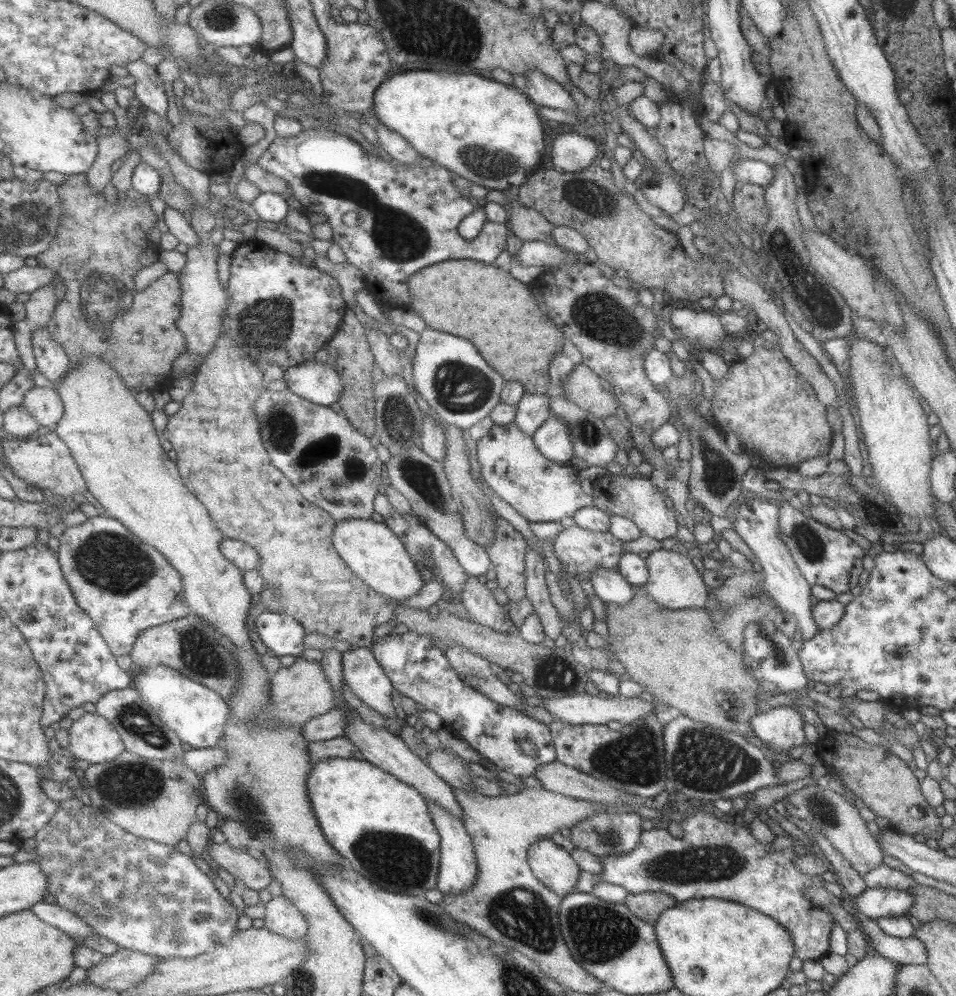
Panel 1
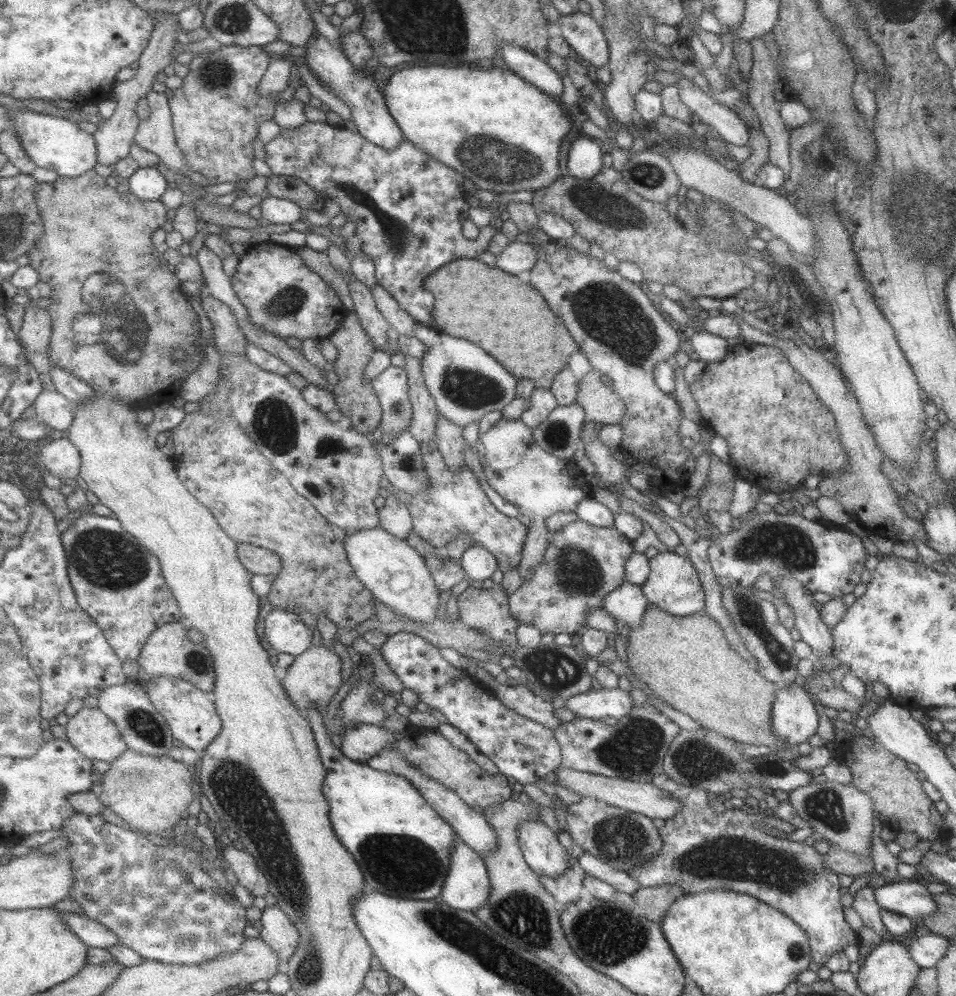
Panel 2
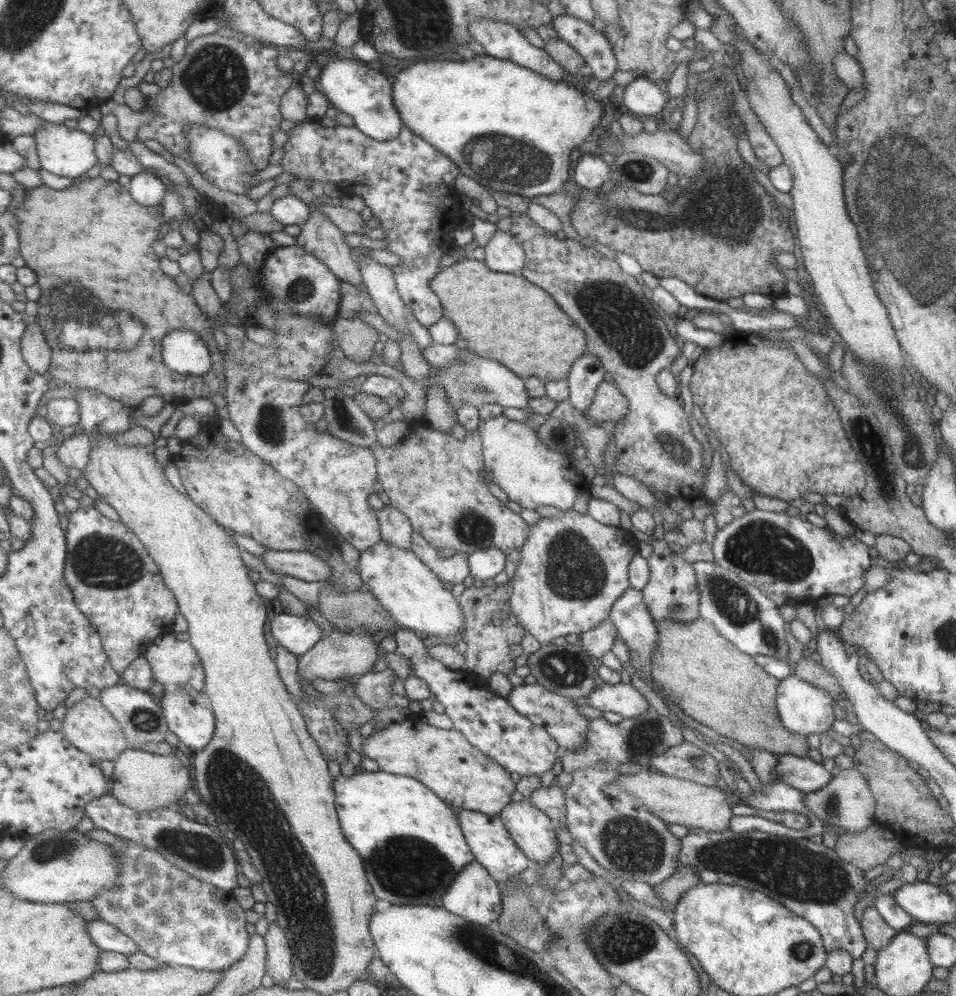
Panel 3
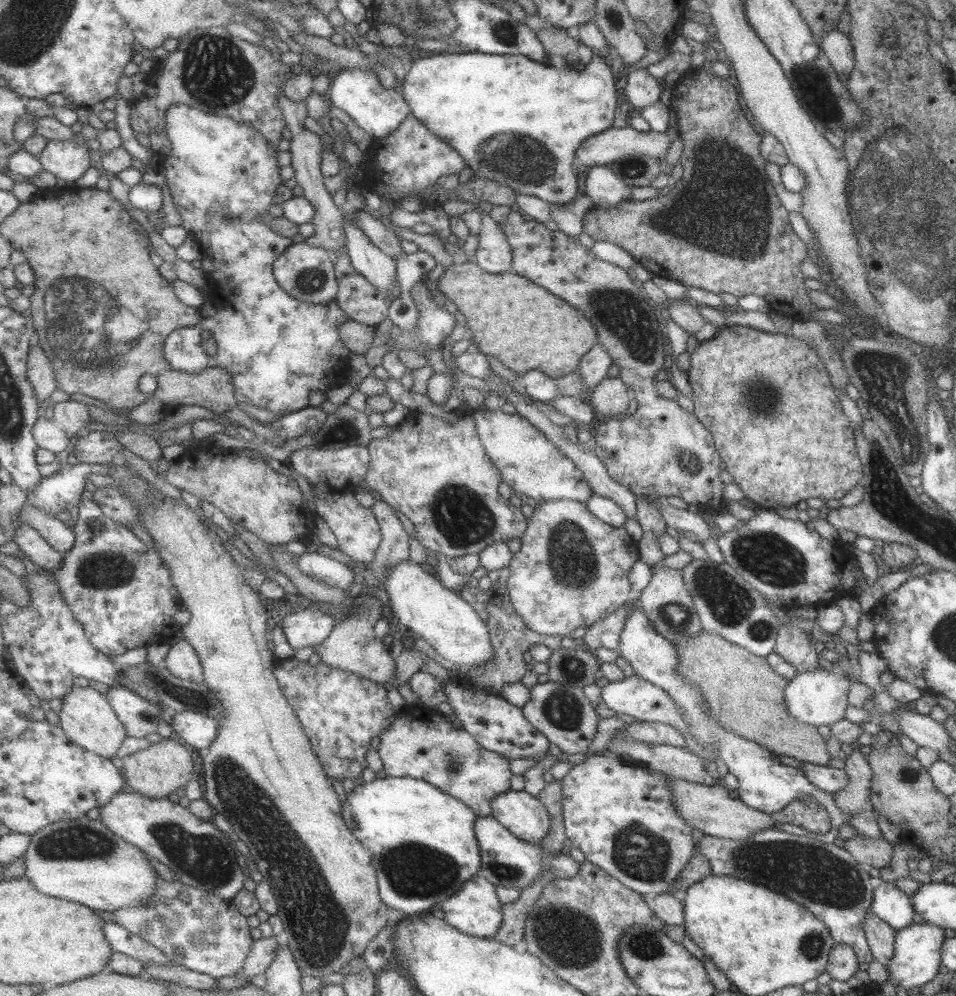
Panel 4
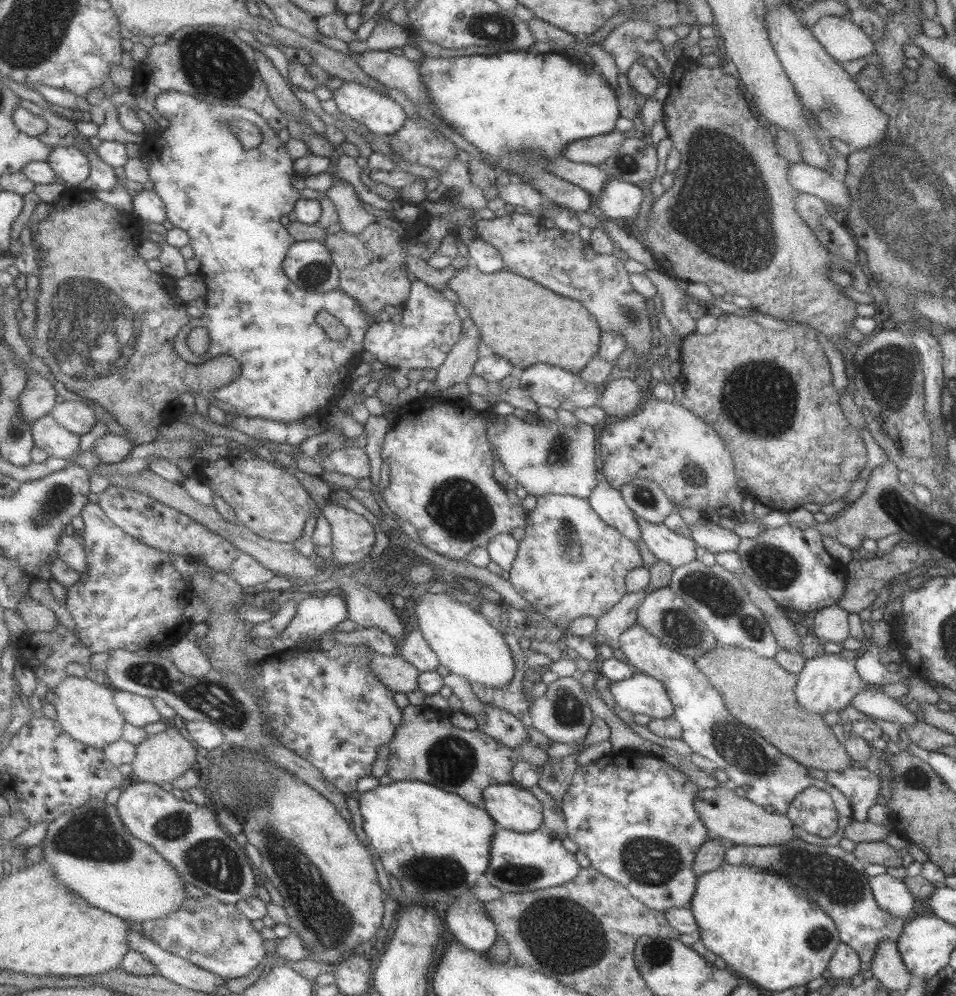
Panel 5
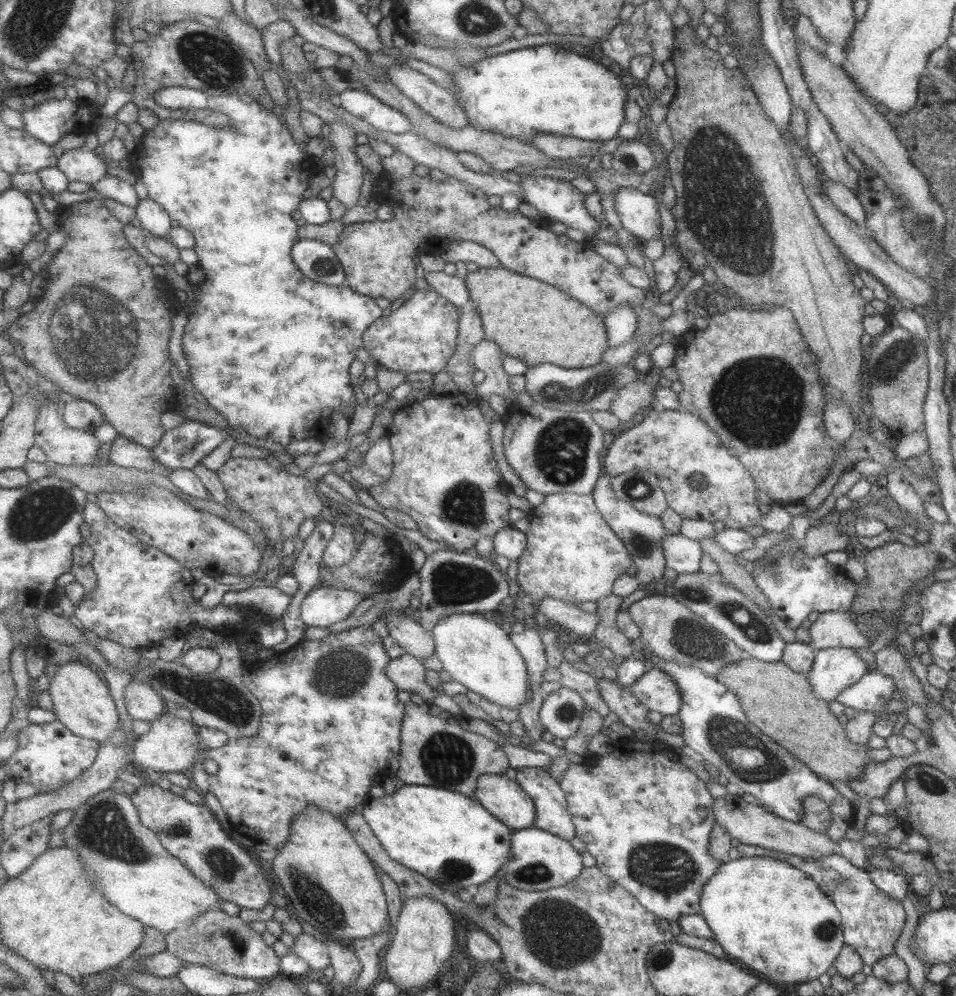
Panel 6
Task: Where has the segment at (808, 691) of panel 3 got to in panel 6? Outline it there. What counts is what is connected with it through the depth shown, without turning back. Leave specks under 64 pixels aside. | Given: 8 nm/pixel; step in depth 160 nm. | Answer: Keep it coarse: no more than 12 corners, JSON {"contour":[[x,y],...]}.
{"contour":[[849,648],[816,650],[812,693],[827,703],[866,672]]}

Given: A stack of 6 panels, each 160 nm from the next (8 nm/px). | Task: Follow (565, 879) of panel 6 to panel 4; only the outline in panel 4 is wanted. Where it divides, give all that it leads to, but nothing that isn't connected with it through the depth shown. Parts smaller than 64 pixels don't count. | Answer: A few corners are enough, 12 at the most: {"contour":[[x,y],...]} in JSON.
{"contour":[[477,816],[480,874],[517,887],[536,876],[575,876],[580,862],[513,836]]}

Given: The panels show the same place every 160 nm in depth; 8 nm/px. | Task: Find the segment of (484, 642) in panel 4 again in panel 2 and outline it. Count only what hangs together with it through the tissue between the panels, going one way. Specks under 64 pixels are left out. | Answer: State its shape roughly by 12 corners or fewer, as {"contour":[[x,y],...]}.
{"contour":[[377,527],[346,534],[359,580],[395,614],[442,612],[424,558]]}

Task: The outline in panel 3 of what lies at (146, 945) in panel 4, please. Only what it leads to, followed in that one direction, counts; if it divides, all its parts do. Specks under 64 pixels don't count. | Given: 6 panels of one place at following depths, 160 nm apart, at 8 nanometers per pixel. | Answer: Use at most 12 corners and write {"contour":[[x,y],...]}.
{"contour":[[102,918],[88,931],[101,951],[141,951],[130,936]]}

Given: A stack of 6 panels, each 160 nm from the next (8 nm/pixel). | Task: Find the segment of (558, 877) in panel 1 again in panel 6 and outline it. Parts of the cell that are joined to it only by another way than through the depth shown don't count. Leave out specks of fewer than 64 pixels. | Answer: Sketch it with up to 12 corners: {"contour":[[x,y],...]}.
{"contour":[[482,774],[473,797],[513,831],[533,801],[510,774]]}

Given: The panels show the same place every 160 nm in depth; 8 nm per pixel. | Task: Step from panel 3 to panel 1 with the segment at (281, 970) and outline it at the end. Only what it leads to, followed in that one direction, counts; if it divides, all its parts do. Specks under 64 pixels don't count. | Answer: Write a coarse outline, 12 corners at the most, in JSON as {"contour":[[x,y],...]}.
{"contour":[[283,894],[266,903],[265,926],[300,939],[307,917]]}

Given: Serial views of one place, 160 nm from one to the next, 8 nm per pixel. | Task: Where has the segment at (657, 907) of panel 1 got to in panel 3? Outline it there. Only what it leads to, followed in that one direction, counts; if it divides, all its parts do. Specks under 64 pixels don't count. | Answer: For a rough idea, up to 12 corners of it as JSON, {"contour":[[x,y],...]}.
{"contour":[[681,866],[652,886],[664,908],[699,883],[694,868]]}

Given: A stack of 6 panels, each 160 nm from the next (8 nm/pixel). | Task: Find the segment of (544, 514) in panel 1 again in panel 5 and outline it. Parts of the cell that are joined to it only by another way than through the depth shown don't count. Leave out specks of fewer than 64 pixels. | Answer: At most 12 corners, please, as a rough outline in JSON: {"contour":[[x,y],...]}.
{"contour":[[485,412],[487,439],[527,495],[586,499],[596,427]]}

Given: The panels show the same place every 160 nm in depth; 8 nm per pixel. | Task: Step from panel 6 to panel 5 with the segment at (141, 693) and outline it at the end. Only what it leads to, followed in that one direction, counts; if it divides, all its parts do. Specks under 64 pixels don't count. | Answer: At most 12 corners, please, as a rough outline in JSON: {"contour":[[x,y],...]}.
{"contour":[[116,690],[117,708],[139,728],[165,721],[151,697]]}

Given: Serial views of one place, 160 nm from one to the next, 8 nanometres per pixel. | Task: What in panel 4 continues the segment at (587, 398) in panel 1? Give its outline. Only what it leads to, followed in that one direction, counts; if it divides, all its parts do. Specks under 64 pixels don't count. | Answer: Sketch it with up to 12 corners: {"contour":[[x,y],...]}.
{"contour":[[603,378],[587,399],[612,421],[626,410],[629,390]]}

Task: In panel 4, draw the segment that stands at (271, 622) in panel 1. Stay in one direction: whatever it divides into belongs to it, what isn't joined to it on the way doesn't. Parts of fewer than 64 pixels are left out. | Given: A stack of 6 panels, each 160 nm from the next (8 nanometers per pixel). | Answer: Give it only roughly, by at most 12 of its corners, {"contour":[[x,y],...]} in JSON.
{"contour":[[297,610],[279,621],[296,651],[325,643],[341,617]]}

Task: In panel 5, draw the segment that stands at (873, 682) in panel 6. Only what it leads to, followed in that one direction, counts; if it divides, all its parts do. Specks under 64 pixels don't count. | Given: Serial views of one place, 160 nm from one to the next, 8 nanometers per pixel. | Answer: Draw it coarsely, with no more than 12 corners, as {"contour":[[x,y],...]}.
{"contour":[[867,684],[850,706],[867,717],[899,724],[917,718],[881,691]]}

